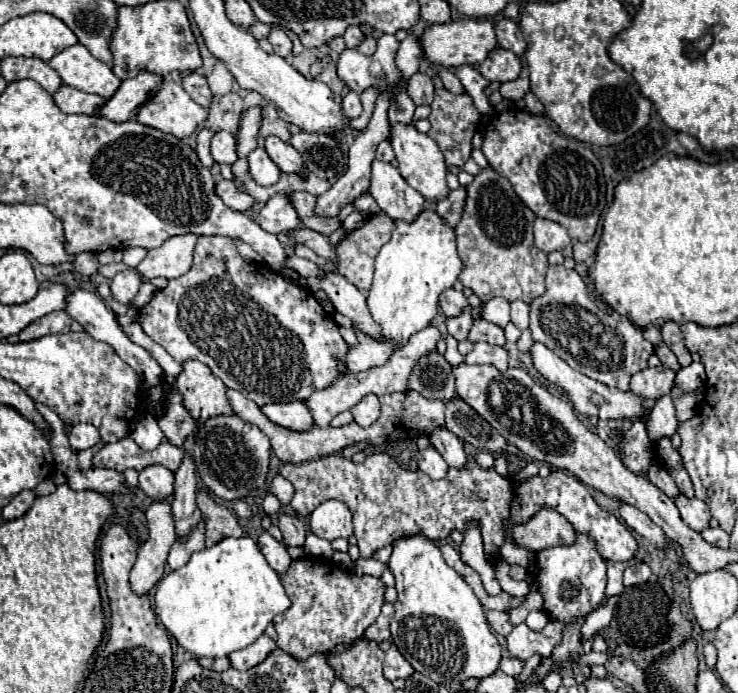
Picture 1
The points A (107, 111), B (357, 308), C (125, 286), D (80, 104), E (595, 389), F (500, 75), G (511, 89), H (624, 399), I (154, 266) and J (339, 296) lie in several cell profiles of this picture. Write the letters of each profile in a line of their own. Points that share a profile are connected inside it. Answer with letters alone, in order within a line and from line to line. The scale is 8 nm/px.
A
B J
C
D
E H
F
G
I

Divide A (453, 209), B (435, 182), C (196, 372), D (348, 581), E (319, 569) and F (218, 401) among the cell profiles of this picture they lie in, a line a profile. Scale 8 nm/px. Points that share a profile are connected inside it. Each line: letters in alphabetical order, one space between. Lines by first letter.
A
B
C F
D E

